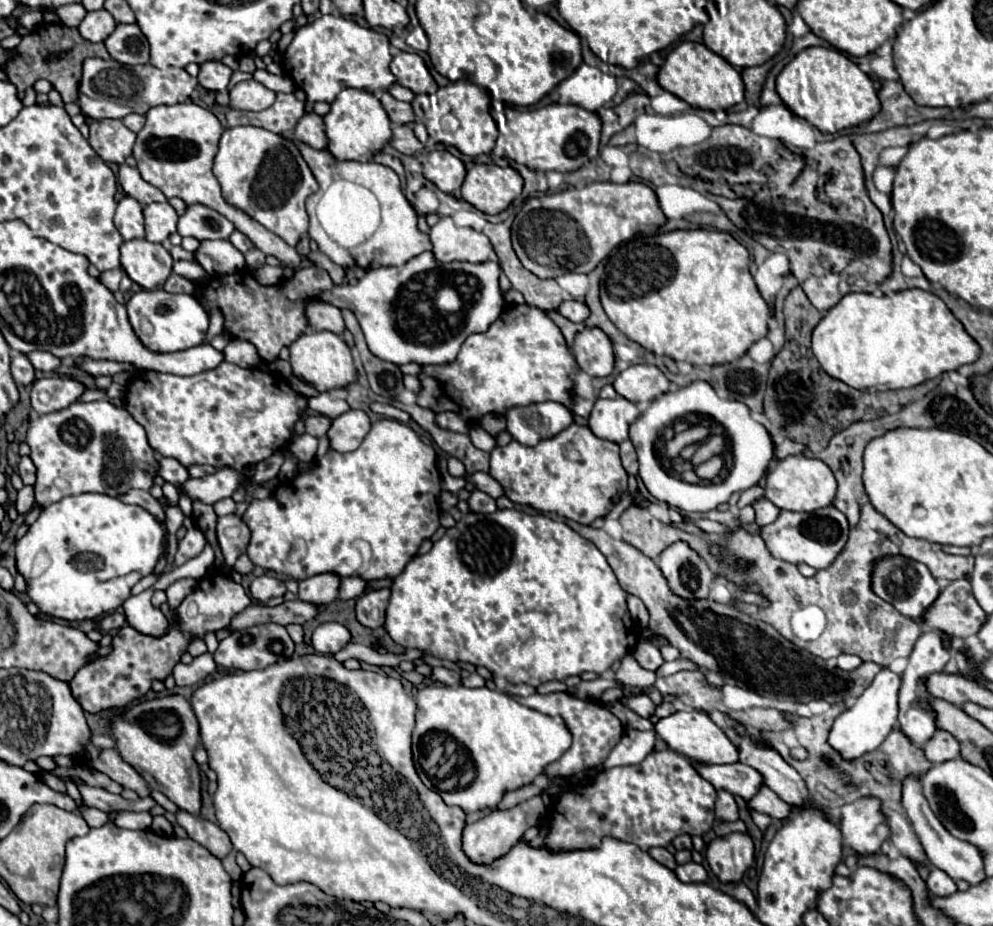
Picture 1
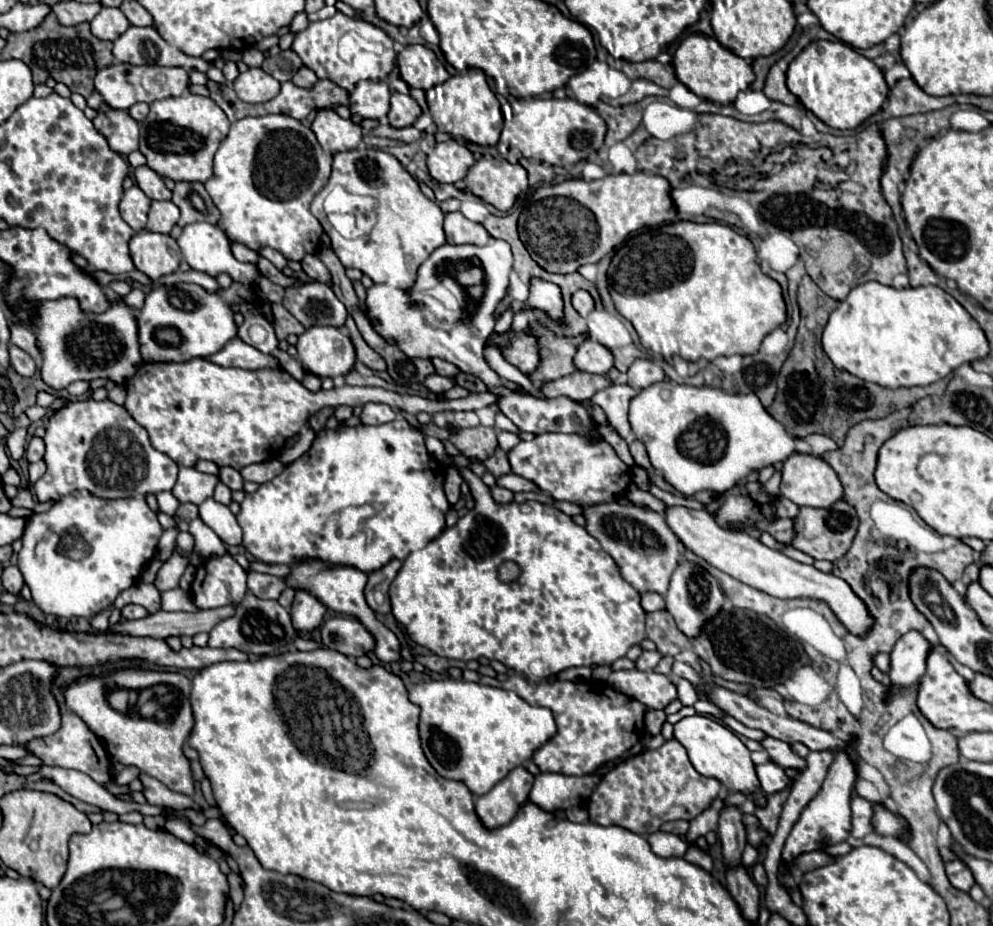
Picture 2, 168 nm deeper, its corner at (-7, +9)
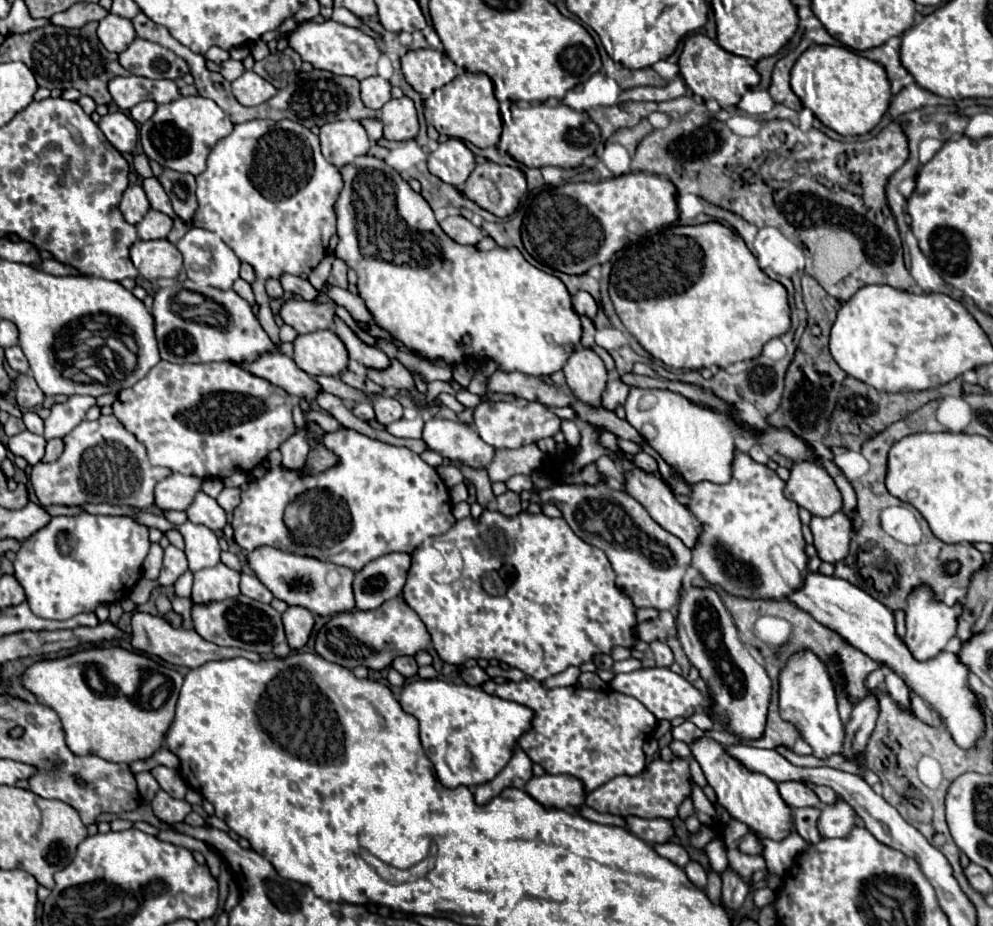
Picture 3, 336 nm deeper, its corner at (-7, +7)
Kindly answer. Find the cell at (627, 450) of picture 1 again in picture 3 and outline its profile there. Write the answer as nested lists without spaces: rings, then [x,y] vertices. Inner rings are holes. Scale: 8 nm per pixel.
[[[644,451],[636,453],[636,455],[632,457],[632,463],[636,463],[636,467],[640,467],[640,469],[644,469],[644,471],[650,471],[650,473],[658,471],[658,463],[656,463],[656,459],[654,459],[652,455],[644,453]]]

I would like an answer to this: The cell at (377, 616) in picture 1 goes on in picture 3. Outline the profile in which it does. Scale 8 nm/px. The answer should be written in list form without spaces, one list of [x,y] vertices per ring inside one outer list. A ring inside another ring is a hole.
[[[390,553],[374,559],[364,569],[356,571],[354,579],[356,607],[362,611],[370,611],[380,607],[380,603],[398,597],[406,583],[408,569],[410,555]]]

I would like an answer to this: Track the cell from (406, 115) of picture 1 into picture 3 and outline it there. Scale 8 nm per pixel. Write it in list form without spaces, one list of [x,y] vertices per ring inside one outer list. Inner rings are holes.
[[[408,97],[390,99],[380,109],[380,119],[384,123],[384,137],[392,141],[408,141],[418,135],[418,113]]]

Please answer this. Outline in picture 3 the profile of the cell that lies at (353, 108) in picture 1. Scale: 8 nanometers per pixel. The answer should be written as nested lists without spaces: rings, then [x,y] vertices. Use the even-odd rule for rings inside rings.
[[[368,77],[360,83],[360,95],[362,95],[362,103],[372,109],[372,111],[380,111],[384,103],[390,101],[390,83],[384,81],[382,77]]]

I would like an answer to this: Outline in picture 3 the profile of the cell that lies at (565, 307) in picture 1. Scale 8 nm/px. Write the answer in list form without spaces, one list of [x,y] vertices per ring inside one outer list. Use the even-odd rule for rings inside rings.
[[[578,291],[578,293],[572,297],[572,307],[576,309],[578,315],[586,315],[586,317],[590,317],[590,319],[594,319],[596,309],[598,309],[596,301],[594,301],[592,295],[586,293],[586,291]]]

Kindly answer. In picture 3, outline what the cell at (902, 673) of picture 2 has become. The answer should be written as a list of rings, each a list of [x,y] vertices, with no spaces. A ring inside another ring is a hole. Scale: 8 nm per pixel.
[[[918,587],[908,597],[906,607],[906,645],[912,651],[914,659],[932,659],[932,655],[938,655],[946,649],[946,643],[956,635],[956,621],[962,613],[962,603],[956,603],[954,607],[948,607],[944,603],[936,603],[932,599],[932,593],[928,587]]]

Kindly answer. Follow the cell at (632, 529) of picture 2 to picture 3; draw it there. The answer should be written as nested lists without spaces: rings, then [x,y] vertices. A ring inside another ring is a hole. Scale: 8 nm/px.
[[[606,483],[598,485],[552,485],[538,491],[542,503],[554,503],[572,531],[586,543],[602,549],[616,573],[618,587],[630,595],[636,607],[670,611],[678,603],[684,571],[692,561],[692,551],[664,531],[628,493],[616,491]]]

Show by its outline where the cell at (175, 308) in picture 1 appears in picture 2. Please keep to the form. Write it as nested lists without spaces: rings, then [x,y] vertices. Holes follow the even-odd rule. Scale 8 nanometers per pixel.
[[[194,283],[158,285],[146,295],[146,303],[138,313],[140,353],[144,361],[188,361],[218,353],[230,339],[238,335],[232,307],[256,299],[252,285],[232,283],[228,289],[206,291]]]

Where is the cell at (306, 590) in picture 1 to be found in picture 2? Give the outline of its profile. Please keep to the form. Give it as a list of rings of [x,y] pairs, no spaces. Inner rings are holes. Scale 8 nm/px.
[[[296,591],[294,603],[290,607],[290,619],[298,633],[310,633],[312,629],[316,629],[322,623],[324,613],[326,609],[324,605],[320,605],[320,601],[316,601],[316,597],[304,591]]]

